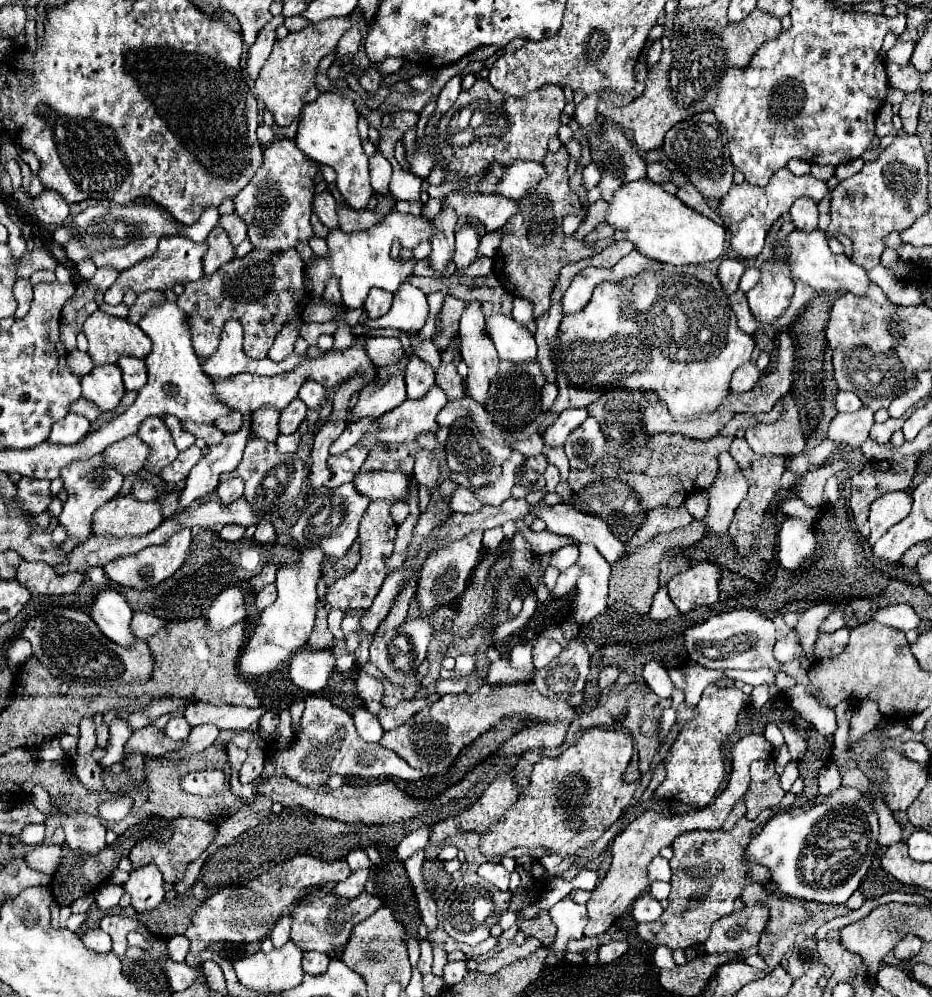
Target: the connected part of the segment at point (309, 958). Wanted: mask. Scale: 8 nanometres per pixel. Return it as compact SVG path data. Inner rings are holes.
M307 951L305 959L303 959L303 971L311 973L311 975L323 975L323 971L327 971L329 965L329 957L325 953L317 953L317 951Z

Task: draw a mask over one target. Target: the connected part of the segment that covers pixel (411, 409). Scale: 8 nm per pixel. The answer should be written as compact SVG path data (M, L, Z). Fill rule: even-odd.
M433 385L423 399L407 399L379 419L379 431L369 433L375 443L413 441L423 431L437 431L437 413L447 405L447 395Z

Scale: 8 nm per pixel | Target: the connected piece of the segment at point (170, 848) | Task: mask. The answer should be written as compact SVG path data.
M189 817L177 819L177 821L173 821L173 837L171 837L167 843L153 843L153 841L149 841L149 839L143 839L143 841L139 841L139 843L131 849L129 859L131 859L131 863L133 863L133 869L139 869L139 867L143 867L143 865L149 865L149 861L153 861L153 863L159 867L159 871L163 873L165 883L175 885L177 881L183 879L187 865L189 865L193 859L197 859L197 857L207 849L207 845L213 841L215 833L217 833L215 825L211 825L211 823L207 823L207 821L189 819Z

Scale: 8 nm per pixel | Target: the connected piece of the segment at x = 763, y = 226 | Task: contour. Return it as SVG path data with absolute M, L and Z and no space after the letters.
M783 167L771 177L771 181L765 187L757 187L757 185L751 185L747 181L743 181L739 185L733 183L729 193L723 199L719 199L717 213L723 217L723 227L731 229L731 233L733 233L731 247L738 258L751 260L761 253L763 243L765 243L765 235L771 229L771 225L783 213L787 213L799 197L811 197L819 203L827 193L829 193L829 187L825 181L819 181L813 175L797 177L787 167Z

